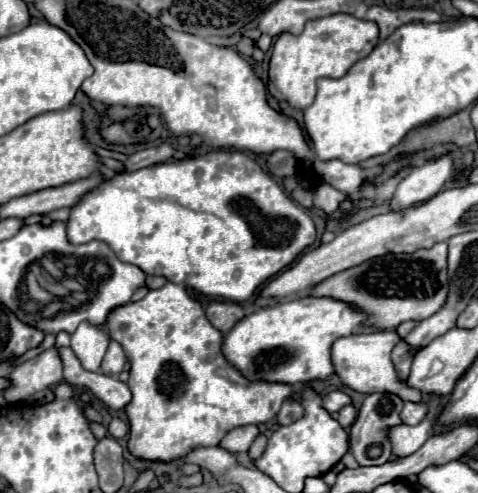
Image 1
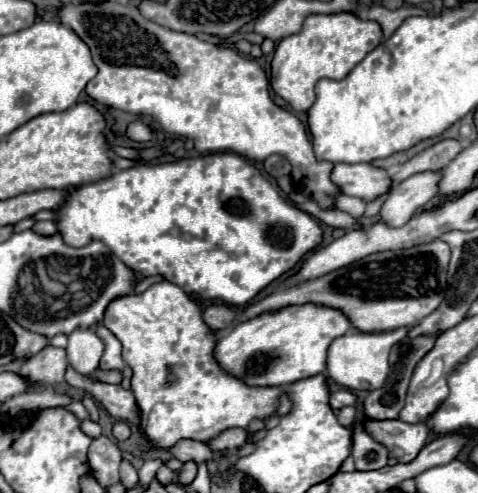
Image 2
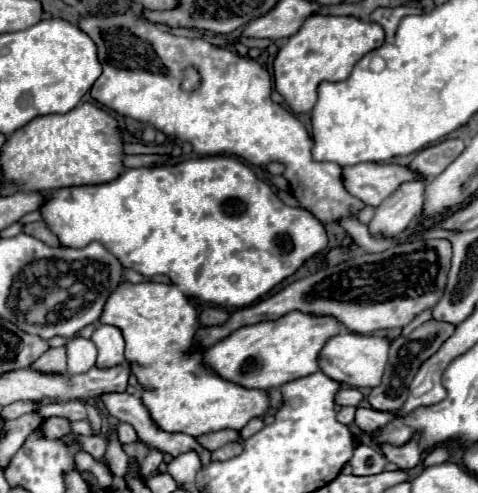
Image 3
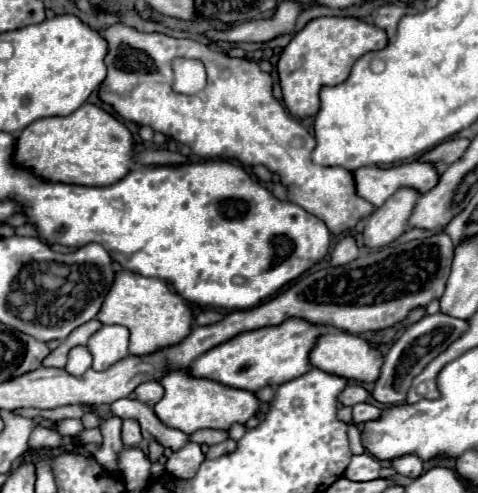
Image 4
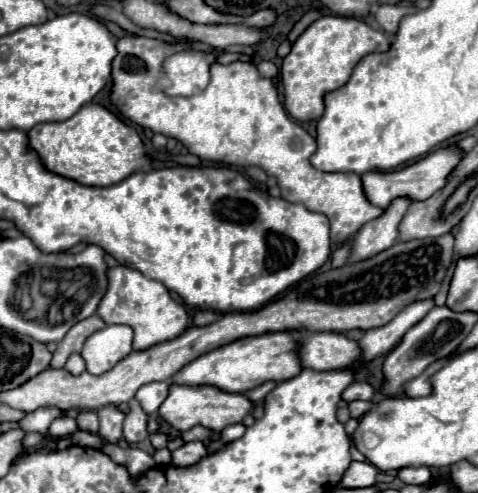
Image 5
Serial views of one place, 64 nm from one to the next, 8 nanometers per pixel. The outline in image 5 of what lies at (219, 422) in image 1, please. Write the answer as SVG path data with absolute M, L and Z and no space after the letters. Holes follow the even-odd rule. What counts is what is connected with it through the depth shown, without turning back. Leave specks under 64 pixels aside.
M116 266L108 270L108 290L96 314L106 324L130 326L134 330L134 340L132 340L134 350L152 348L164 340L174 340L176 336L180 336L180 332L188 328L188 322L190 322L182 302L174 300L164 284L152 278L146 278L142 272L126 266ZM170 382L168 398L160 404L158 416L180 432L186 432L194 426L204 426L204 428L220 432L234 422L242 422L244 416L252 412L252 408L254 404L244 394L224 392L214 386L180 386L180 384Z

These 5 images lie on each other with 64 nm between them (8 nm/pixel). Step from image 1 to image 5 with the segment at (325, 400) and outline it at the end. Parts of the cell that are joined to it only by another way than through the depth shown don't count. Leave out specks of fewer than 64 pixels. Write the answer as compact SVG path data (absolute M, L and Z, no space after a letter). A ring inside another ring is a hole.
M352 382L344 394L342 394L342 400L344 402L354 402L354 400L370 400L374 396L374 388L366 382Z

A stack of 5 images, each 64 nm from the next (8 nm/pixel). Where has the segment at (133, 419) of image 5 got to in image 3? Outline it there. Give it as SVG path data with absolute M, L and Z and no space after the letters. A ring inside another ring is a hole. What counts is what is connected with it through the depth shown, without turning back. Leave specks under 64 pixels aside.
M120 422L118 424L118 428L116 428L116 432L118 432L118 440L122 442L122 444L130 444L130 442L136 442L136 430L130 426L130 424L124 424L124 422Z

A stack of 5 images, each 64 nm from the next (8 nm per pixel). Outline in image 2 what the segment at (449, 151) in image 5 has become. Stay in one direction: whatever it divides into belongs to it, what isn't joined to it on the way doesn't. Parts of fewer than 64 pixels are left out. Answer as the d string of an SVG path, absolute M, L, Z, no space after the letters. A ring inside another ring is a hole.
M334 164L330 178L340 188L340 192L358 196L366 202L378 198L390 188L386 170L374 168L370 164Z

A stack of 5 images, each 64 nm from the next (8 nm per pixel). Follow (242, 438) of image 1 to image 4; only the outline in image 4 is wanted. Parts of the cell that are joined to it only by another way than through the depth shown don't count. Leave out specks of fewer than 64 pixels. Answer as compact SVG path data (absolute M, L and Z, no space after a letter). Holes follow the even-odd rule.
M198 430L190 436L192 442L196 444L206 444L206 446L214 446L214 444L220 444L228 438L228 432L226 430Z

